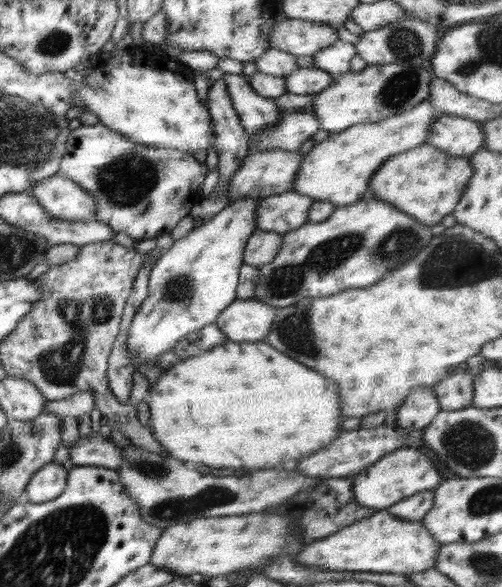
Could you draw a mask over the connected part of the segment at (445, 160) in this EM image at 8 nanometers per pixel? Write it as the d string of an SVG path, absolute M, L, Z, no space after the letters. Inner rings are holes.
M424 143L387 160L375 172L368 188L373 190L375 199L393 205L429 228L440 224L444 216L452 213L473 175L474 166L468 157L453 157Z

